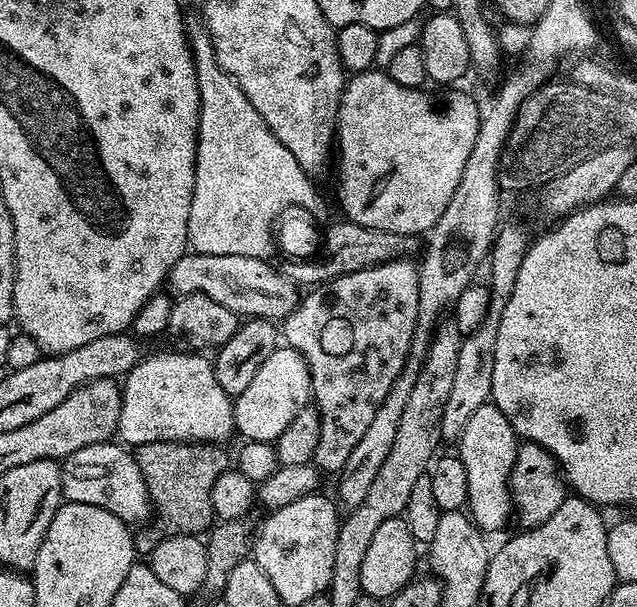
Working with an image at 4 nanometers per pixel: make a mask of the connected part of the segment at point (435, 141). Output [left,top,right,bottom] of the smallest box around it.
[338,69,482,236]

